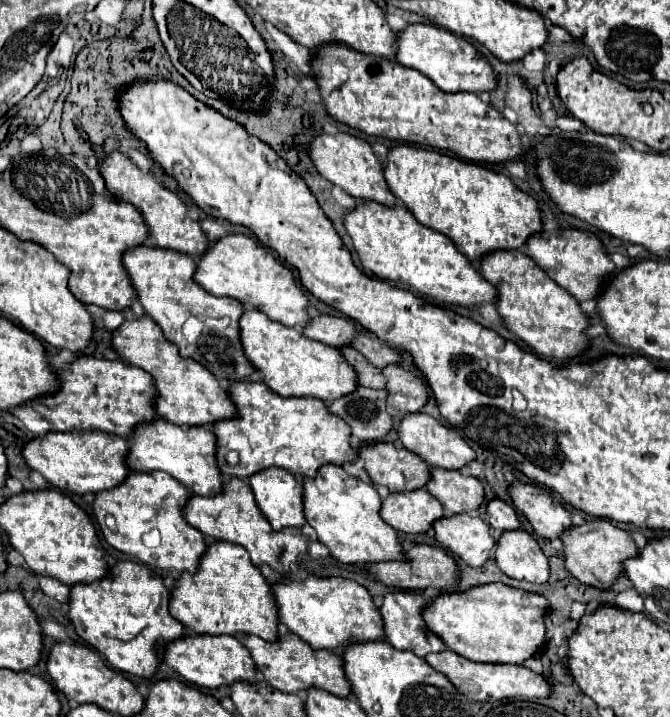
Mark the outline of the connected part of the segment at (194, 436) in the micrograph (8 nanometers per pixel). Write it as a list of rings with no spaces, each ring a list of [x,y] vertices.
[[[154,416],[154,422],[140,422],[128,436],[128,466],[140,472],[162,470],[186,486],[188,492],[198,496],[218,494],[222,488],[222,474],[218,470],[214,452],[214,432],[210,426],[176,426],[166,422],[160,416]]]

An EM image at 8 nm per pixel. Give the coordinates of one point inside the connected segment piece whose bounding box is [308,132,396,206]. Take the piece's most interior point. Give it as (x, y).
(347, 161)

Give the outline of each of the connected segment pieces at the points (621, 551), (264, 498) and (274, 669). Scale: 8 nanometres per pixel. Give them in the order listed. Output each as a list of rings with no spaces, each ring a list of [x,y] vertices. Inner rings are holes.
[[[604,518],[586,520],[580,526],[570,526],[568,532],[564,532],[564,536],[560,534],[560,540],[564,544],[564,568],[582,584],[596,588],[610,588],[614,578],[622,574],[620,562],[638,554],[638,548],[628,536],[628,532]]]
[[[266,468],[250,478],[256,504],[274,530],[304,526],[302,482],[284,468]]]
[[[290,632],[278,634],[278,640],[274,640],[274,642],[266,642],[258,636],[246,634],[246,636],[242,636],[242,644],[250,650],[250,654],[256,662],[256,668],[264,674],[264,680],[280,692],[294,694],[298,690],[306,690],[310,686],[316,686],[316,688],[328,690],[336,696],[348,696],[350,694],[350,684],[344,676],[342,660],[336,652],[314,650],[300,636],[290,634]]]

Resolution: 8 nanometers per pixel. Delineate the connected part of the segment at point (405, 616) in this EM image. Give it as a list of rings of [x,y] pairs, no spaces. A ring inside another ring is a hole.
[[[394,590],[384,596],[384,602],[380,606],[380,614],[384,620],[384,634],[386,634],[386,640],[396,650],[412,650],[420,658],[424,658],[428,652],[444,650],[444,642],[436,634],[432,634],[426,622],[422,620],[424,606],[426,606],[426,600],[422,596],[414,596],[406,590]]]

